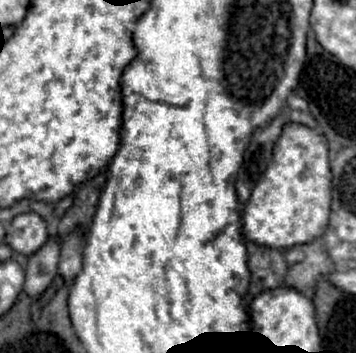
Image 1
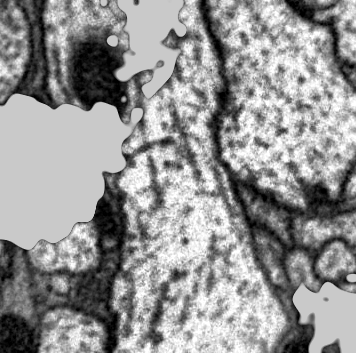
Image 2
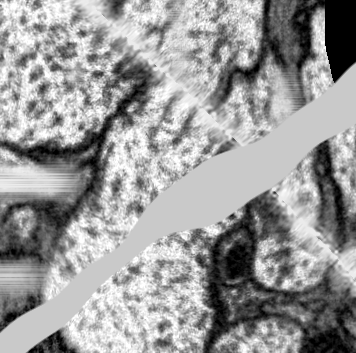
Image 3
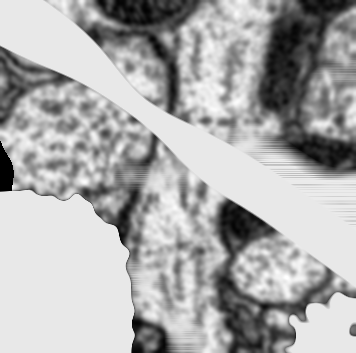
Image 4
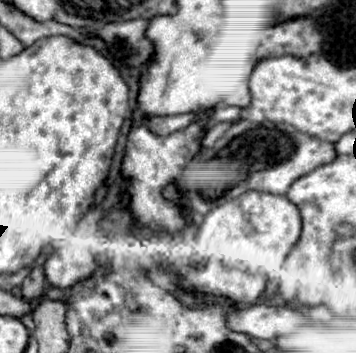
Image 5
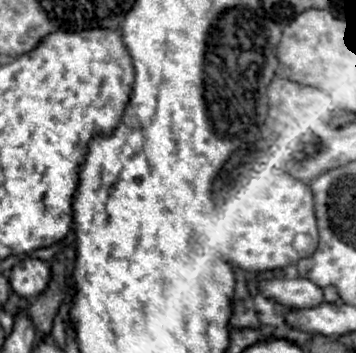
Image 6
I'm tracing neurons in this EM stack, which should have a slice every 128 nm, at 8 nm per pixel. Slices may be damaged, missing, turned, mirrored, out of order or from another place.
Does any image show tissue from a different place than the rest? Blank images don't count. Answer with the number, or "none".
none

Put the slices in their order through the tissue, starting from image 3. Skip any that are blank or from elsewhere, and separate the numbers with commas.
3, 2, 1, 6, 4, 5

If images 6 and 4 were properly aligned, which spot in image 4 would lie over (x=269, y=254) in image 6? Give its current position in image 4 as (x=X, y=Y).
(x=288, y=293)

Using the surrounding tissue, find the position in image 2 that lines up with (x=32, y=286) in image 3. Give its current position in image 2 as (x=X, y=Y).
(x=286, y=312)

